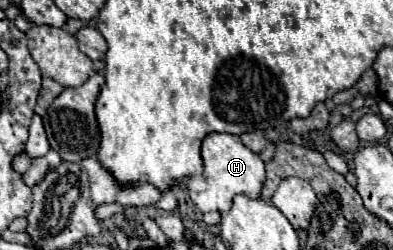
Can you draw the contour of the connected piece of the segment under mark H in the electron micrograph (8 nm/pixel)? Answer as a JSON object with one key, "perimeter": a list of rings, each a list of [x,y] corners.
{"perimeter":[[[219,132],[209,134],[203,140],[201,156],[203,156],[205,170],[201,176],[189,178],[187,194],[203,214],[211,212],[211,210],[219,210],[221,214],[229,212],[231,200],[235,194],[245,194],[249,198],[261,196],[261,186],[265,182],[265,164],[259,158],[259,154],[255,154],[247,146],[243,146],[239,136],[219,134]]]}

